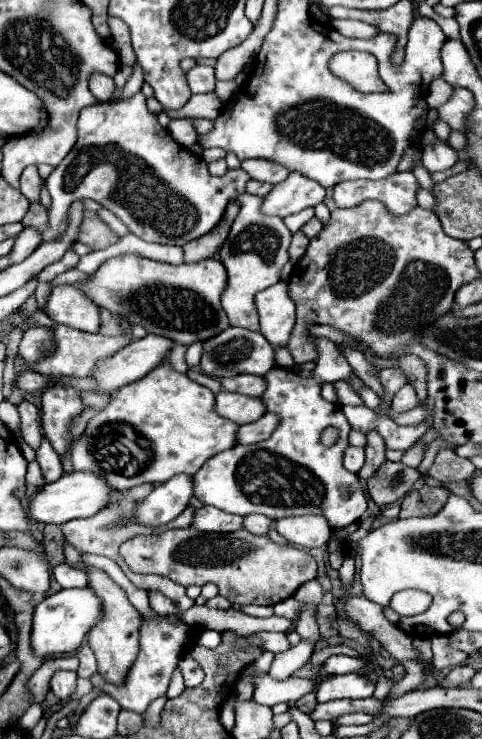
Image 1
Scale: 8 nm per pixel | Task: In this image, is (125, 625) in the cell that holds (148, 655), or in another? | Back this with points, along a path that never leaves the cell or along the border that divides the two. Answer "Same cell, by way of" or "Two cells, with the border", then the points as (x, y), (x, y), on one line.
Two cells, with the border (96, 671), (103, 675), (106, 681), (119, 684), (123, 680), (127, 670), (132, 666), (133, 660), (136, 660), (137, 657), (140, 625), (144, 617)

